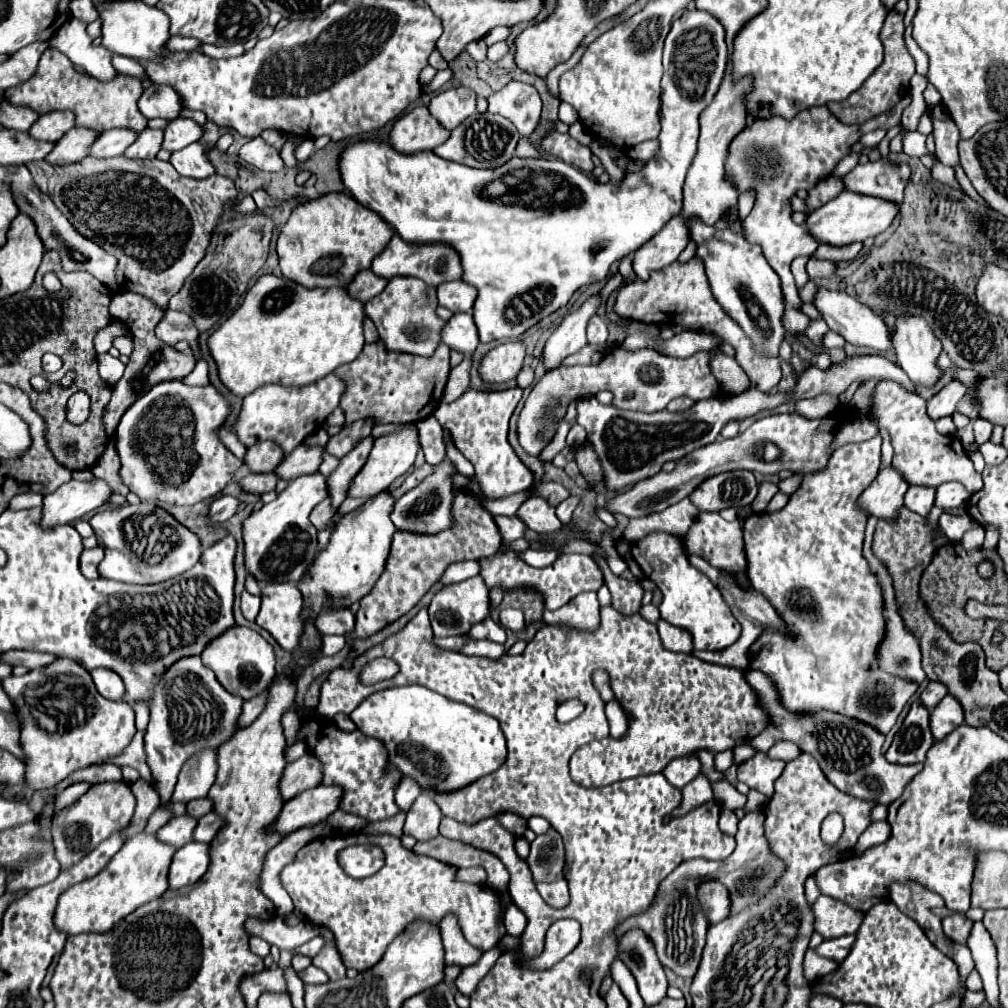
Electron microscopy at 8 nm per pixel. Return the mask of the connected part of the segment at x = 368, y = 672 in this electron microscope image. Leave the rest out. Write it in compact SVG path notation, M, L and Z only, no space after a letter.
M377 658L377 660L373 660L365 666L361 680L365 684L373 684L373 682L379 682L379 680L385 680L385 678L393 678L397 672L399 672L397 662L393 662L389 658Z

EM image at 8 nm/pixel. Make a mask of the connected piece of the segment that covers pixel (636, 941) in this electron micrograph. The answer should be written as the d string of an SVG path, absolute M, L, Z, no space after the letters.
M631 928L619 936L617 956L635 976L645 1004L657 1004L667 996L665 970L657 958L653 942L641 928Z

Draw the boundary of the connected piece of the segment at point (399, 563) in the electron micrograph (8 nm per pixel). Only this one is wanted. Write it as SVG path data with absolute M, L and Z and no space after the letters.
M459 490L453 502L453 530L441 532L437 536L395 532L385 572L381 574L373 590L359 602L359 612L355 616L355 634L349 634L347 638L365 638L379 632L387 624L407 614L413 606L417 606L419 600L431 590L431 586L441 580L449 564L489 558L499 550L499 546L501 534L493 516L487 510L483 510L473 496Z

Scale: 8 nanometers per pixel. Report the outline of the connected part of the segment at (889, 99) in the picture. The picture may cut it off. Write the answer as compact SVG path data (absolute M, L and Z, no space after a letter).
M891 10L889 12L889 22L885 22L885 30L881 32L881 42L885 46L885 60L883 60L883 64L845 102L831 102L827 106L831 110L831 114L835 118L839 118L843 124L863 124L869 118L873 118L873 116L877 116L881 112L891 110L909 92L909 80L915 74L915 60L907 52L907 46L905 46L905 40L903 40L903 32L905 32L903 16L897 14L895 10Z

